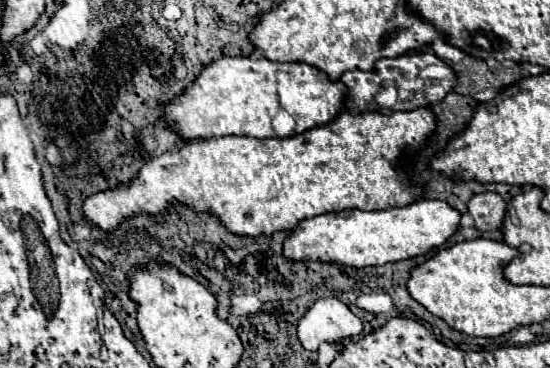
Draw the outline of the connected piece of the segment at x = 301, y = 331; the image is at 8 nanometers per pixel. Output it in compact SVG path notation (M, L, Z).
M323 297L315 301L301 317L297 335L305 349L317 351L323 341L337 343L355 337L363 331L363 323L351 309L335 297Z

